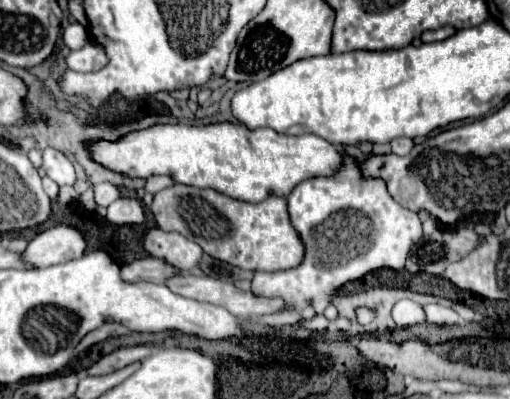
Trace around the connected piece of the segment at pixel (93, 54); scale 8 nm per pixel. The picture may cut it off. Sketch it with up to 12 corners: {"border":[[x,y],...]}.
{"border":[[96,42],[70,52],[70,70],[96,72],[108,62]]}

